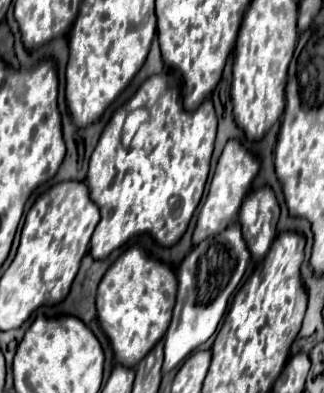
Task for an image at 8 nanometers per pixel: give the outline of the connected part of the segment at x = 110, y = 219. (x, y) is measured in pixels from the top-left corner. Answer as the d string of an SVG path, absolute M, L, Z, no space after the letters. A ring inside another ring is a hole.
M152 75L146 79L136 95L110 117L90 157L85 182L102 215L90 241L90 255L104 259L140 233L150 233L164 247L174 245L186 231L204 193L214 137L216 113L212 101L204 101L196 111L186 111L180 89L172 85L168 75ZM142 105L154 117L154 129L144 129L142 133L146 135L136 135L130 151L126 151L120 145L124 117Z

